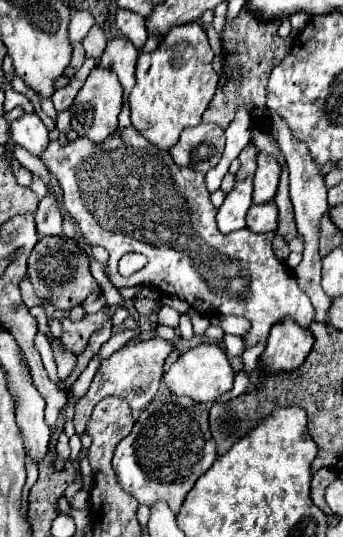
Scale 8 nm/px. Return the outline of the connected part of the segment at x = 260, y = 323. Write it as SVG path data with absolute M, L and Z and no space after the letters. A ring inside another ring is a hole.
M132 125L126 129L116 129L102 143L92 143L84 137L72 139L66 145L60 145L60 141L50 141L40 159L48 167L48 171L56 175L64 193L64 209L78 223L82 235L90 241L90 245L100 245L110 253L108 271L114 287L120 289L152 283L164 295L184 297L190 307L200 313L246 317L248 321L252 321L252 329L244 337L248 347L266 341L270 327L286 317L292 317L302 327L308 327L312 323L314 307L310 299L298 289L294 275L286 269L286 265L274 257L274 233L258 235L246 227L228 235L220 233L214 219L218 209L210 201L210 191L204 183L204 175L176 165L168 151L162 151L146 141ZM126 253L146 255L148 265L130 277L122 277L118 273L118 261Z

